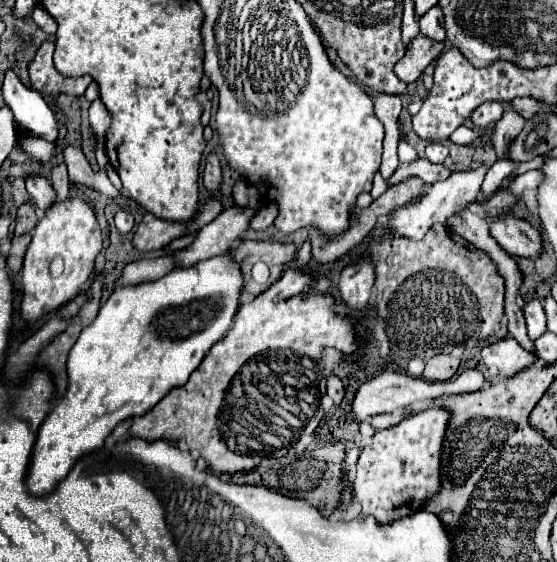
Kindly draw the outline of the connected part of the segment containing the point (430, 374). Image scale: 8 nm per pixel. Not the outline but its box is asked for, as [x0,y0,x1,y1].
[423,356,459,380]

